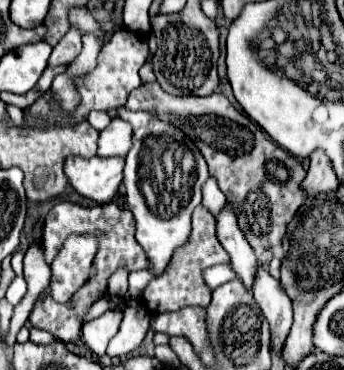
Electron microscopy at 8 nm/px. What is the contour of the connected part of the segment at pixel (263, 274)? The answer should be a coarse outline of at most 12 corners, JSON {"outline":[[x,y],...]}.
{"outline":[[260,262],[252,294],[280,352],[292,326],[292,302]]}

